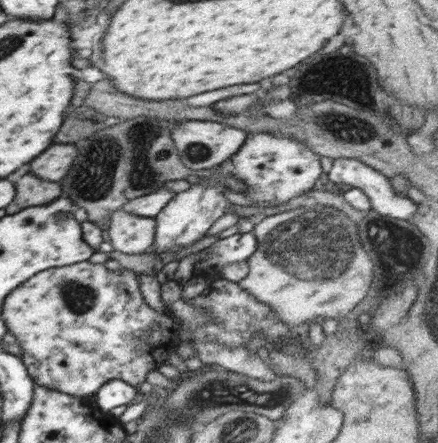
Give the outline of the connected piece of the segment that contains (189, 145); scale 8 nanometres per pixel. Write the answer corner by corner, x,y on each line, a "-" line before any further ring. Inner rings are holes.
190,120
190,122
184,122
178,128
174,128
171,138
183,165
192,170
202,170
228,162
233,154
236,154
238,149
244,144
247,139
247,133
242,131
242,129
230,128
230,126
224,126
224,124
218,124
218,122

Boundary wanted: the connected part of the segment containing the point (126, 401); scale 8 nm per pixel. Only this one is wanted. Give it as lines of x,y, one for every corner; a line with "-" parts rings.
120,379
105,382
94,395
96,401
95,409
101,412
108,412
113,408
128,405
140,398
137,388
130,386
127,382

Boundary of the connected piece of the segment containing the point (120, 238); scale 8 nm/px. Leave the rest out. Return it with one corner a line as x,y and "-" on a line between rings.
118,209
113,211
104,226
114,250
124,254
144,253
155,241
155,217
136,216

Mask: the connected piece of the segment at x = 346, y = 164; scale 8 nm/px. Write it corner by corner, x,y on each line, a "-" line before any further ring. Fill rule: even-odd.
351,158
334,159
331,170
327,173
330,182
349,184
363,190
371,200
371,208
382,216
390,216
407,221
414,216
418,205
406,195
394,192
390,179
380,171

